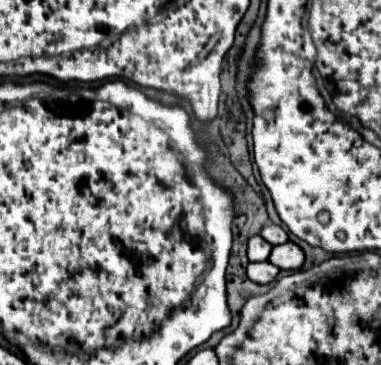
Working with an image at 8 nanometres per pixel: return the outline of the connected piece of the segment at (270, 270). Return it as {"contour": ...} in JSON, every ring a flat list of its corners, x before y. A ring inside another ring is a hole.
{"contour":[[256,262,256,264,248,264,248,268,246,268,248,278,252,282,256,282,256,284,268,284,268,282,272,282,278,272,280,270,274,264,270,264,270,262]]}

